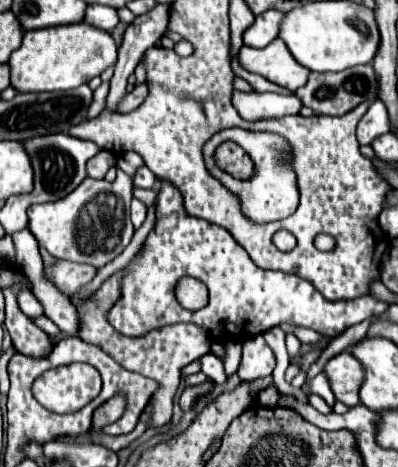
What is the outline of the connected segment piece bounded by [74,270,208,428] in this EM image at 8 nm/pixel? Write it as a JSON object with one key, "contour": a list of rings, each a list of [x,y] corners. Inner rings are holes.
{"contour":[[[122,270],[112,274],[92,294],[94,298],[90,296],[82,306],[78,306],[80,324],[78,324],[78,332],[74,336],[78,336],[80,340],[84,340],[88,344],[102,348],[106,354],[110,354],[126,370],[138,372],[138,374],[158,382],[158,390],[154,392],[154,398],[152,398],[150,428],[162,428],[164,424],[168,424],[172,420],[172,404],[174,404],[176,390],[180,386],[182,368],[188,366],[192,360],[204,356],[204,352],[208,352],[208,330],[202,328],[202,326],[196,326],[196,324],[170,324],[170,326],[162,326],[162,328],[152,330],[152,332],[138,336],[138,338],[118,334],[110,326],[110,322],[106,320],[106,314],[116,304],[118,296],[120,296],[120,280],[122,278],[124,278]]]}

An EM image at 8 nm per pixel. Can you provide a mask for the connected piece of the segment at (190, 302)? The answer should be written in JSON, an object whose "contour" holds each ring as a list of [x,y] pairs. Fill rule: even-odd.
{"contour":[[[184,276],[176,284],[176,300],[186,310],[200,310],[208,304],[208,288],[190,276]]]}

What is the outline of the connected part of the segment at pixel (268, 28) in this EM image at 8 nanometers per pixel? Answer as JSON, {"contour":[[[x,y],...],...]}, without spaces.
{"contour":[[[266,10],[256,16],[254,24],[242,34],[242,40],[250,48],[264,48],[278,36],[278,22],[282,20],[282,12]]]}

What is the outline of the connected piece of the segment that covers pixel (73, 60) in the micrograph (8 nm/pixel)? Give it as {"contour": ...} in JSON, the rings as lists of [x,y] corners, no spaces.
{"contour":[[[86,22],[30,30],[24,32],[22,46],[8,60],[10,86],[16,92],[72,90],[88,84],[94,76],[100,76],[108,66],[116,64],[116,54],[118,46],[112,36],[94,26],[86,26]]]}

